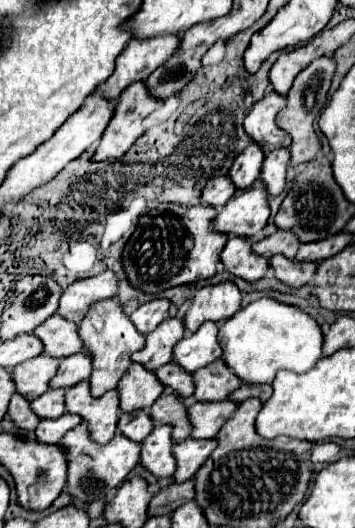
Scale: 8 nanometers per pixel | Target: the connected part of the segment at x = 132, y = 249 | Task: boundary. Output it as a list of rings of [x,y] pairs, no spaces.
[[[202,204],[184,210],[180,216],[172,212],[158,216],[144,214],[122,250],[122,266],[130,286],[144,294],[158,294],[174,286],[212,278],[216,274],[216,264],[220,262],[222,246],[228,240],[222,238],[222,234],[210,234],[214,214],[216,210],[212,206]]]

